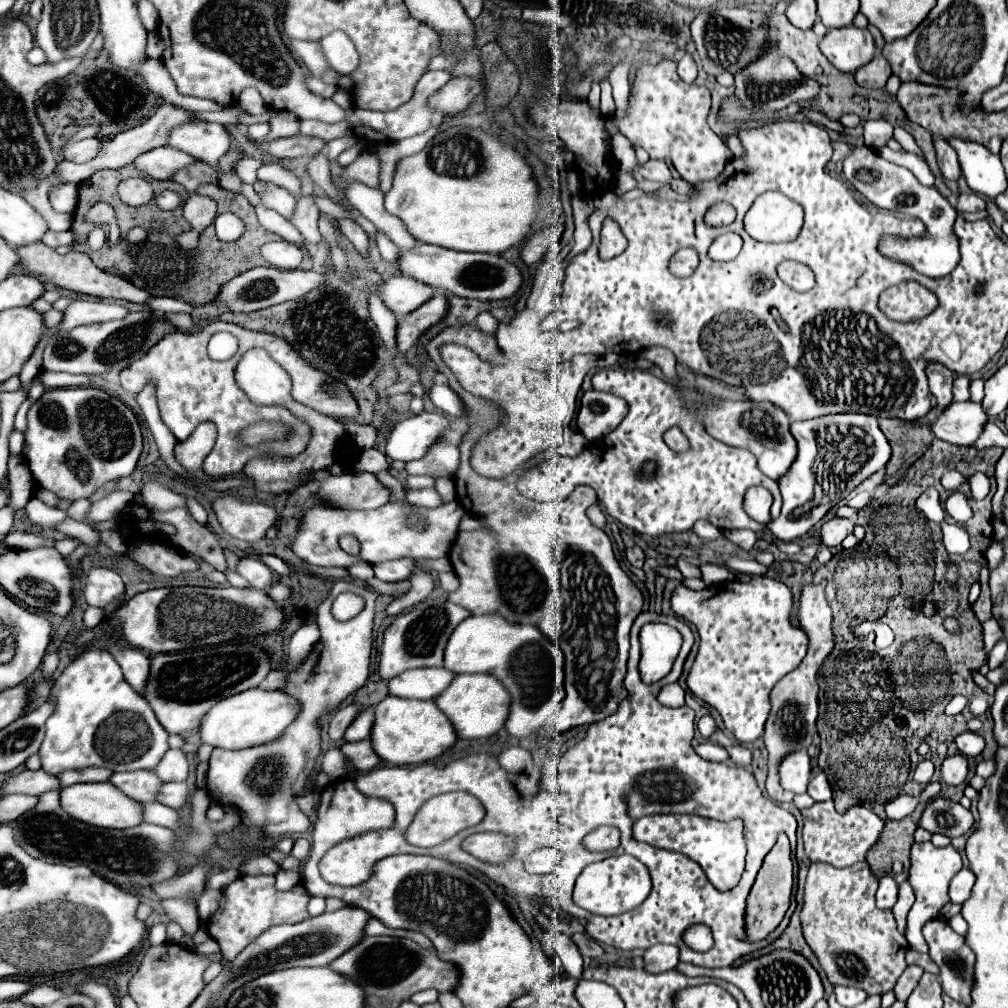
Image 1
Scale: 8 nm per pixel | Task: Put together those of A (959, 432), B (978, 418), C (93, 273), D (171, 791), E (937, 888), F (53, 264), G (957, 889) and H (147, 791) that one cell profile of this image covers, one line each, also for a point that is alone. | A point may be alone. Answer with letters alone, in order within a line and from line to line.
A B
C F
D
E
G
H

